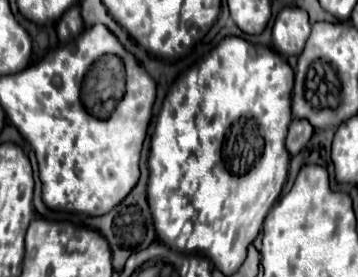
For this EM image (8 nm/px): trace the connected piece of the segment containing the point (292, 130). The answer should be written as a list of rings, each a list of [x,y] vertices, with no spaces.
[[[293,119],[289,125],[289,135],[287,135],[287,151],[291,155],[297,155],[307,145],[311,135],[313,135],[313,127],[309,121]]]

